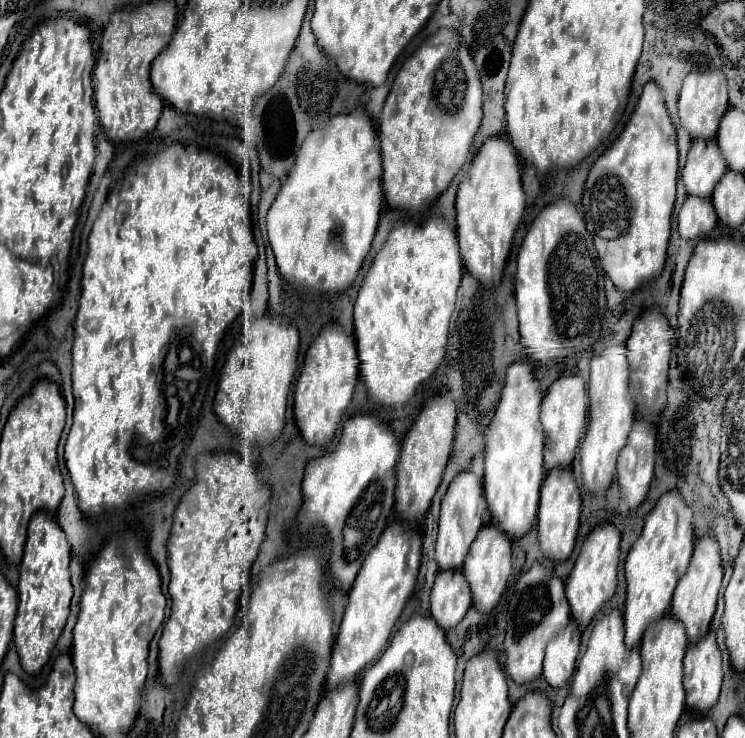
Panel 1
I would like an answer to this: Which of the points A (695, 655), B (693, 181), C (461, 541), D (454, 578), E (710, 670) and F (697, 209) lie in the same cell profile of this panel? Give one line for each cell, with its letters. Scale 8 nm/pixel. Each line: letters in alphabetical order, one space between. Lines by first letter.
A E
B
C
D
F

